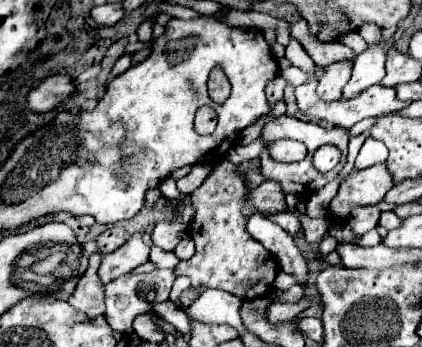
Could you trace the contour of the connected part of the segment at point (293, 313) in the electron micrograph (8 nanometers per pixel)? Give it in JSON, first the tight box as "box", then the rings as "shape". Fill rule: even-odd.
{"box":[265,295,311,325],"shape":[[[303,295],[297,303],[271,303],[267,309],[265,309],[265,319],[271,323],[271,325],[281,325],[281,323],[289,323],[291,319],[299,317],[309,305],[311,305],[311,297],[309,295]]]}

